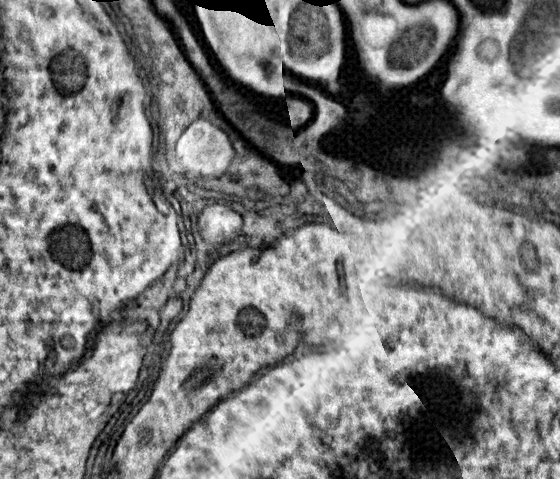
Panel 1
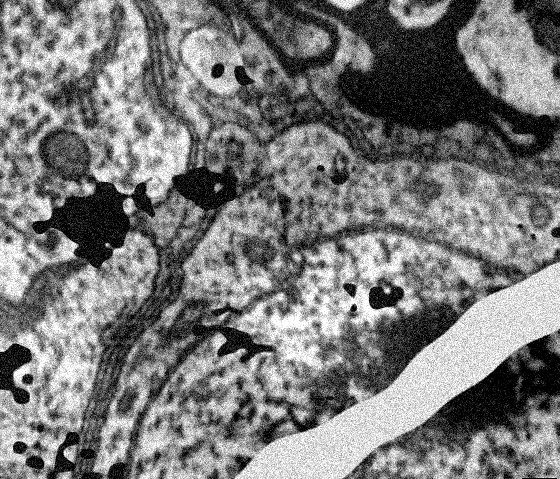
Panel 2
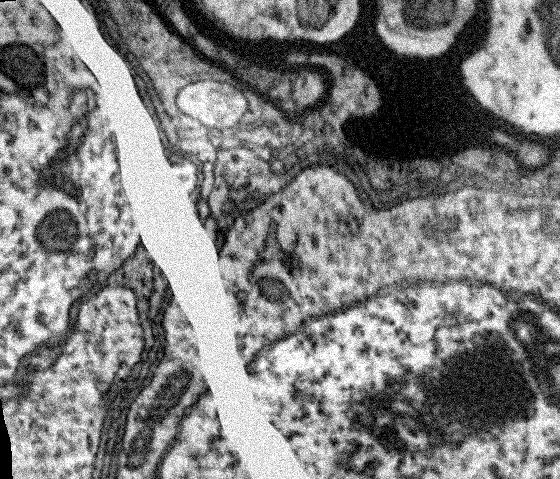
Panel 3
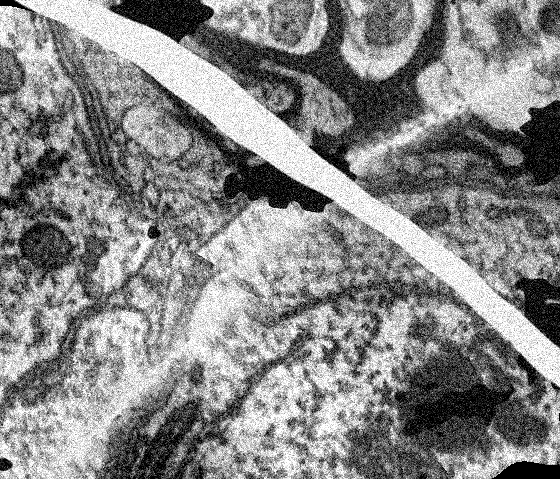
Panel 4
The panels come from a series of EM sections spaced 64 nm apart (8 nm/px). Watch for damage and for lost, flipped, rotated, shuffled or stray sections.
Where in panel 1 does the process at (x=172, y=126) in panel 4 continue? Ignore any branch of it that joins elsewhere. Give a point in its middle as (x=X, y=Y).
(x=204, y=151)

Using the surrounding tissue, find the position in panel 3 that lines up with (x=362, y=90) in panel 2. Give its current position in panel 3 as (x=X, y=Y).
(x=364, y=125)

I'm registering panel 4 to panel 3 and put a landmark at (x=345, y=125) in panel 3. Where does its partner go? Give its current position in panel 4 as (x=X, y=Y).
(x=314, y=134)

